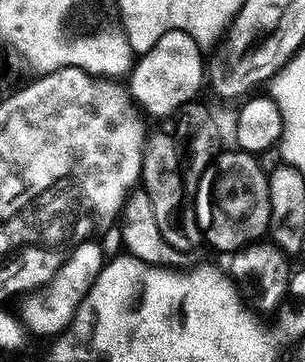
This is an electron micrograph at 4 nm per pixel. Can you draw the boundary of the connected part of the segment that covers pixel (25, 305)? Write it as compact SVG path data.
M81 240L67 251L66 257L61 261L60 267L54 272L54 276L43 286L37 286L35 290L28 291L19 299L20 310L18 317L21 326L29 335L49 334L55 336L68 328L72 318L76 315L76 309L82 304L86 292L98 280L106 261L106 253L93 240Z

